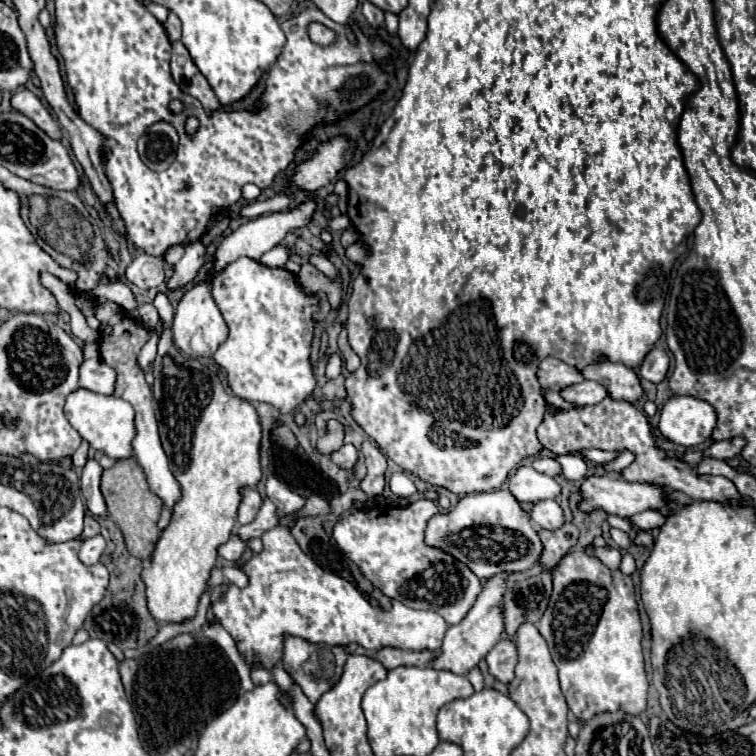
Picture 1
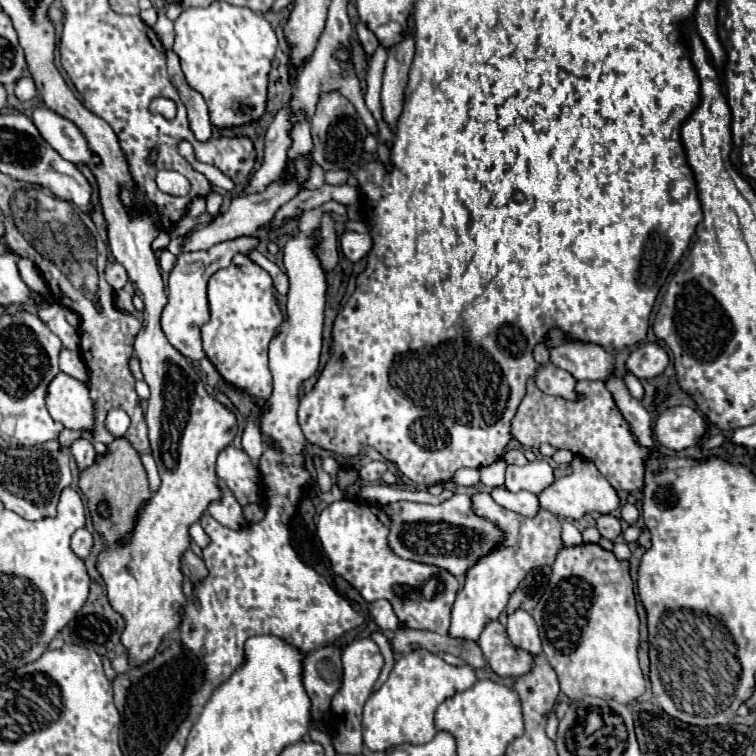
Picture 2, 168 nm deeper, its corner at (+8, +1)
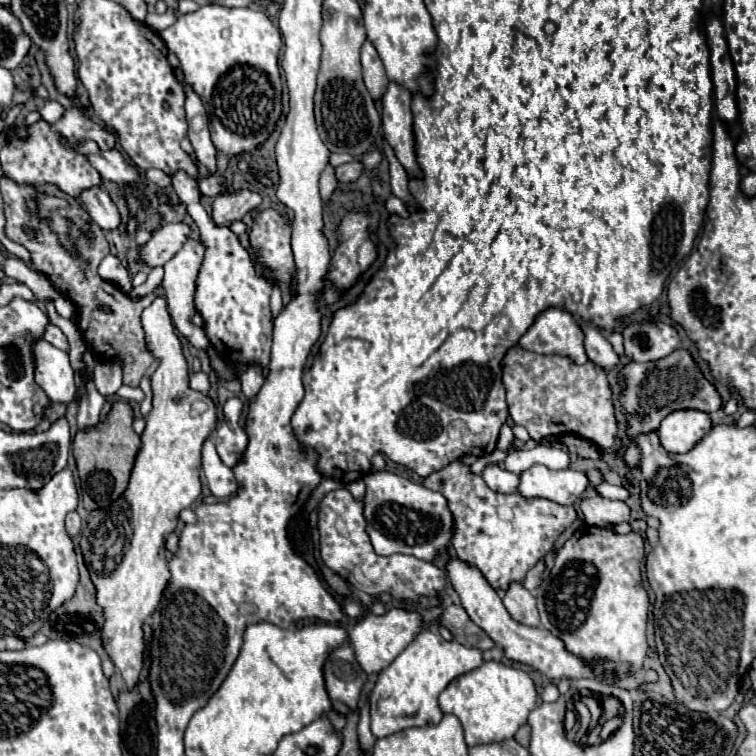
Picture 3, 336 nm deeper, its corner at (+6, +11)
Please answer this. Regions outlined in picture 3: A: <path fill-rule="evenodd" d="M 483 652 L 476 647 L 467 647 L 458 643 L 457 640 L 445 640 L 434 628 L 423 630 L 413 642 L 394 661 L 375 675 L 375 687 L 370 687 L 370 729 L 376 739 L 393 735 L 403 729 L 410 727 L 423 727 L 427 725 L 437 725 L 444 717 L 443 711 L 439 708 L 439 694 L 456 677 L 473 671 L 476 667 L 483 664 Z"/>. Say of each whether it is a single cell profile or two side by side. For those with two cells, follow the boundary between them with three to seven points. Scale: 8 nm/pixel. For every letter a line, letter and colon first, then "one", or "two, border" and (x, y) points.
A: one

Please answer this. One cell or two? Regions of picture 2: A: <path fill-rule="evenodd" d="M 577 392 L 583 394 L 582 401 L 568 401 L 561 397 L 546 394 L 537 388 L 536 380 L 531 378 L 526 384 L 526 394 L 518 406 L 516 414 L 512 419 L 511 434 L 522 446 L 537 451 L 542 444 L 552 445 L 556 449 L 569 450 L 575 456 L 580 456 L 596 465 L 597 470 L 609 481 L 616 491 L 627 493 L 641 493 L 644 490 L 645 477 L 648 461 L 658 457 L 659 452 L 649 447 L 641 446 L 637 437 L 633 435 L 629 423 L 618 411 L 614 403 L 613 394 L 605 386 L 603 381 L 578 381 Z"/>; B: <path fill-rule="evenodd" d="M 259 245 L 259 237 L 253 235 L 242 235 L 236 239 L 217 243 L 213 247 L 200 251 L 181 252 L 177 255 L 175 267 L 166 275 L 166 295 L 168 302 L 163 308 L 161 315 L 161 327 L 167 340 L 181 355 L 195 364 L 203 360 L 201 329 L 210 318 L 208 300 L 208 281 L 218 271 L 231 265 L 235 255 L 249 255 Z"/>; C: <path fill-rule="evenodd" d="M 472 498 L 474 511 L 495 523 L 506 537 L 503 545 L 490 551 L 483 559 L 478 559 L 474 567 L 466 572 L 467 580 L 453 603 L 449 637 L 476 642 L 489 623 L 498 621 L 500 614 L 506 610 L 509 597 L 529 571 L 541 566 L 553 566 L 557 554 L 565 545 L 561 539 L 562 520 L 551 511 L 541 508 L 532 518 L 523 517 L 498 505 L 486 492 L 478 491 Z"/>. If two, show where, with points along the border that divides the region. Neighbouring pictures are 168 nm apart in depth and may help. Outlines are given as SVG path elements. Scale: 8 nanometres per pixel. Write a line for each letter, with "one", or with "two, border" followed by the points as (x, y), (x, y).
A: one
B: one
C: one

